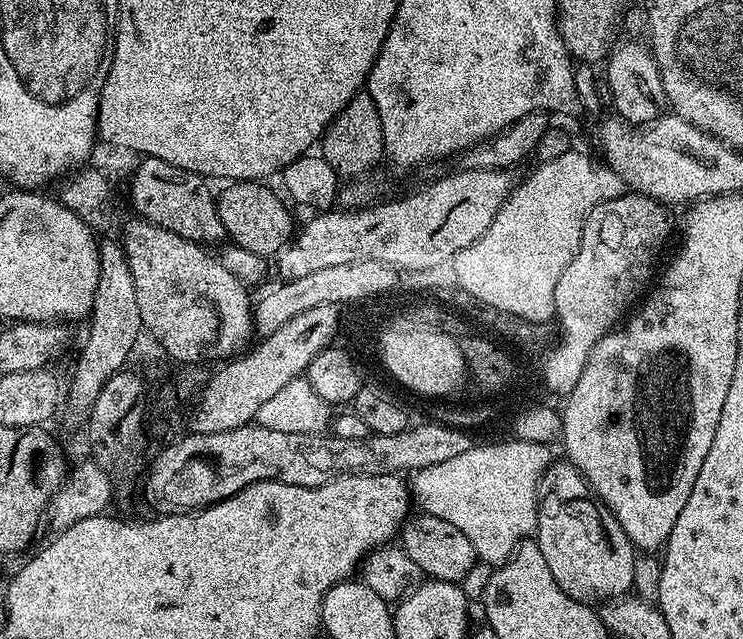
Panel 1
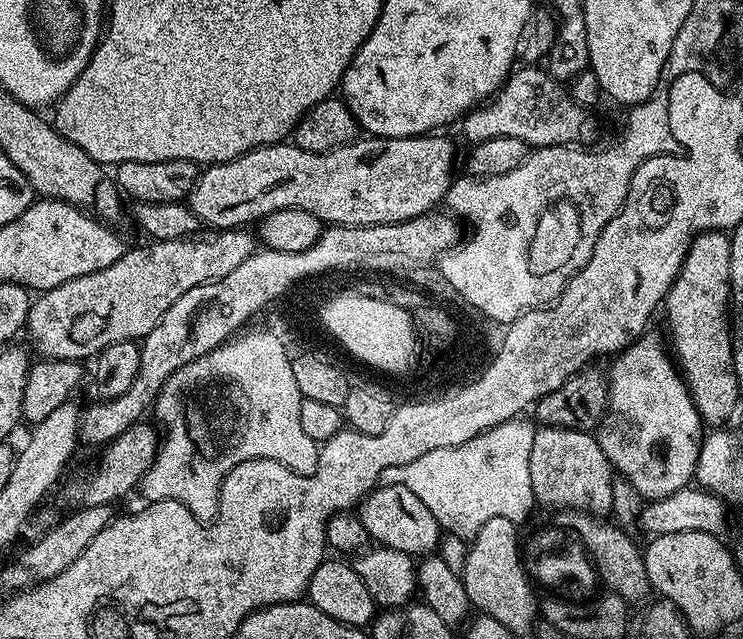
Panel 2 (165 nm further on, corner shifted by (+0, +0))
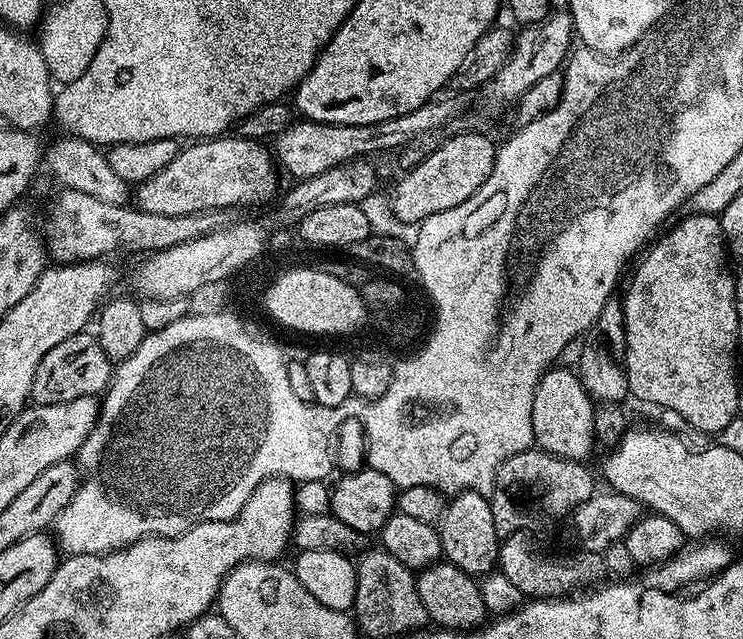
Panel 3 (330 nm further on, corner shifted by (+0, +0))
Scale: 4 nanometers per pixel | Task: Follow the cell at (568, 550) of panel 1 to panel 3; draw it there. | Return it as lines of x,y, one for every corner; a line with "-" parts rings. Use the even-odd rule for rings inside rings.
549,367
534,390
534,444
537,448
567,460
587,461
596,444
594,434
594,401
584,388
579,375
568,368

